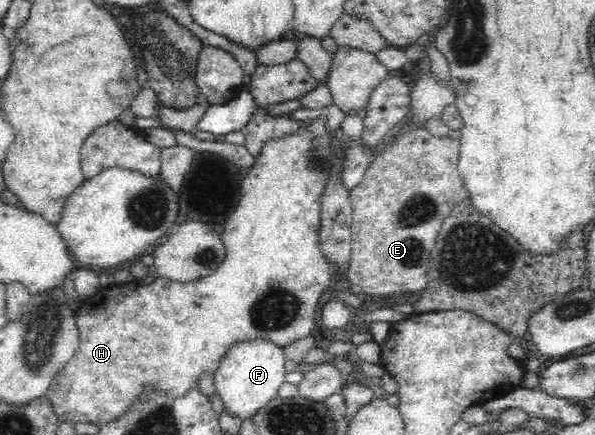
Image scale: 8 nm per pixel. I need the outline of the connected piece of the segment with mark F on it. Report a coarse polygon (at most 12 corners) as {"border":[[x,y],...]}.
{"border":[[255,338],[226,351],[214,389],[241,419],[277,397],[284,349]]}

